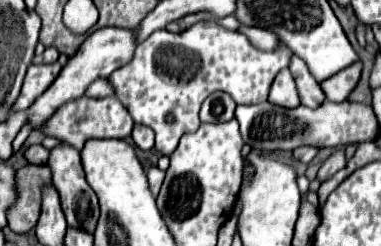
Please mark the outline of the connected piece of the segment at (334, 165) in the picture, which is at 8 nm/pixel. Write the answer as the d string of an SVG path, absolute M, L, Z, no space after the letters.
M340 148L340 150L336 150L336 152L322 164L322 168L320 168L320 172L318 172L318 178L320 178L320 180L326 180L326 178L330 178L332 174L336 174L338 170L342 170L344 166L346 166L346 150Z

